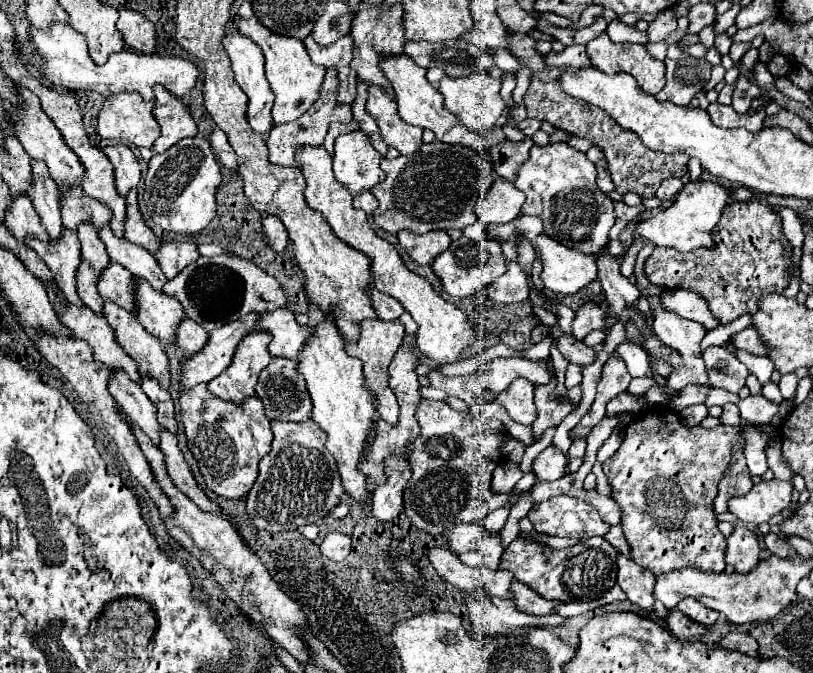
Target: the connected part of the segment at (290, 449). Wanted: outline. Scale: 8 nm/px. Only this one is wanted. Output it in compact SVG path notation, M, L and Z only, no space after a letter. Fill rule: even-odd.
M313 419L303 421L303 423L271 421L271 429L275 435L271 451L261 459L259 477L247 495L249 519L255 527L259 527L263 531L273 531L273 533L275 531L293 531L293 529L299 529L303 525L317 523L341 501L341 495L345 493L341 479L339 479L339 473L337 473L335 457L325 449L325 439L327 439L325 431L319 429L319 425Z

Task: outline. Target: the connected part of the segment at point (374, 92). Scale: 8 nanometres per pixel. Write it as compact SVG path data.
M369 87L365 109L377 121L385 143L389 147L395 147L401 155L411 155L423 145L423 129L403 123L403 119L397 115L395 97L387 95L387 91L379 91L379 87Z

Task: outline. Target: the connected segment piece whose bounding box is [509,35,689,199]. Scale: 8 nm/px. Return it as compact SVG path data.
M513 35L509 49L515 57L525 61L525 67L533 71L531 85L523 97L527 107L527 117L537 117L541 121L545 119L557 129L563 129L571 135L579 135L583 139L589 139L593 145L599 145L605 151L607 169L621 195L637 193L643 199L651 199L651 195L657 191L663 179L683 177L687 173L687 161L689 161L687 155L679 155L679 153L665 155L661 151L651 151L649 147L643 145L643 141L635 133L619 127L619 123L615 123L615 119L611 119L603 109L595 105L587 105L581 99L567 95L559 83L561 69L541 69L543 57L535 51L535 41L531 35Z

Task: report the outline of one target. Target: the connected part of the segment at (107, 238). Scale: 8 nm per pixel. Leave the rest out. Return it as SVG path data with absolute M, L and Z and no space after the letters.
M103 227L99 231L99 237L105 243L107 253L109 253L113 263L119 263L119 265L127 267L133 275L139 275L139 277L147 279L151 283L151 287L155 287L155 291L163 293L163 285L167 283L167 277L159 269L157 259L145 247L139 247L135 243L127 243L123 239L117 239L109 227Z

